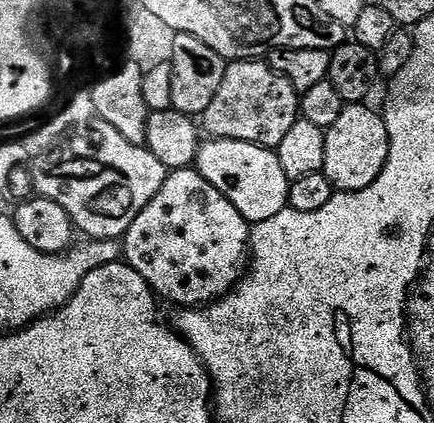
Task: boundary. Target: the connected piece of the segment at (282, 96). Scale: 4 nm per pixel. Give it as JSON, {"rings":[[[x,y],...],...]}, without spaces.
{"rings":[[[235,60],[228,65],[225,80],[221,80],[221,88],[217,88],[217,96],[213,96],[213,104],[201,115],[201,126],[208,130],[211,138],[229,138],[241,140],[249,144],[277,148],[281,140],[293,128],[293,124],[301,117],[301,94],[293,88],[293,84],[284,74],[278,74],[263,60]]]}

